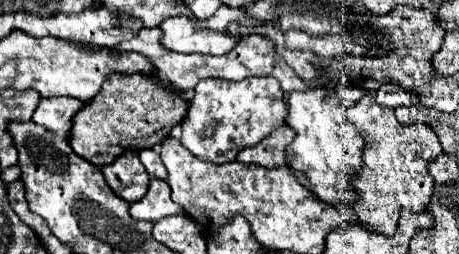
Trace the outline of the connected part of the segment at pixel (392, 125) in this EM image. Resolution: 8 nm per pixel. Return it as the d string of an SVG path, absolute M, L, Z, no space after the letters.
M366 93L356 105L348 107L348 119L364 139L362 167L350 177L348 183L348 187L356 191L358 199L354 203L334 201L330 205L350 207L360 217L360 223L364 227L376 233L392 235L396 231L396 221L402 209L424 211L430 203L434 179L428 173L428 163L442 153L442 145L432 127L428 127L426 123L398 123L394 109L378 105L374 95L370 93Z

